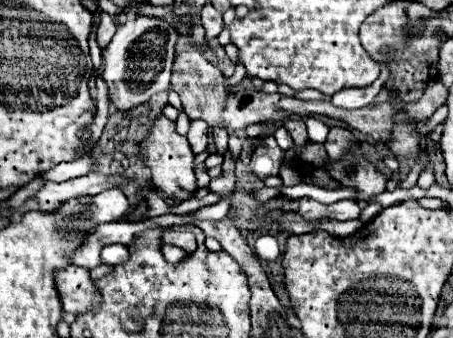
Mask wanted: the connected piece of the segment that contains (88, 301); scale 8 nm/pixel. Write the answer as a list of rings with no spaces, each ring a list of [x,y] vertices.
[[[63,267],[55,273],[55,289],[61,299],[61,307],[67,313],[83,313],[99,305],[99,295],[95,295],[93,279],[83,267]]]

